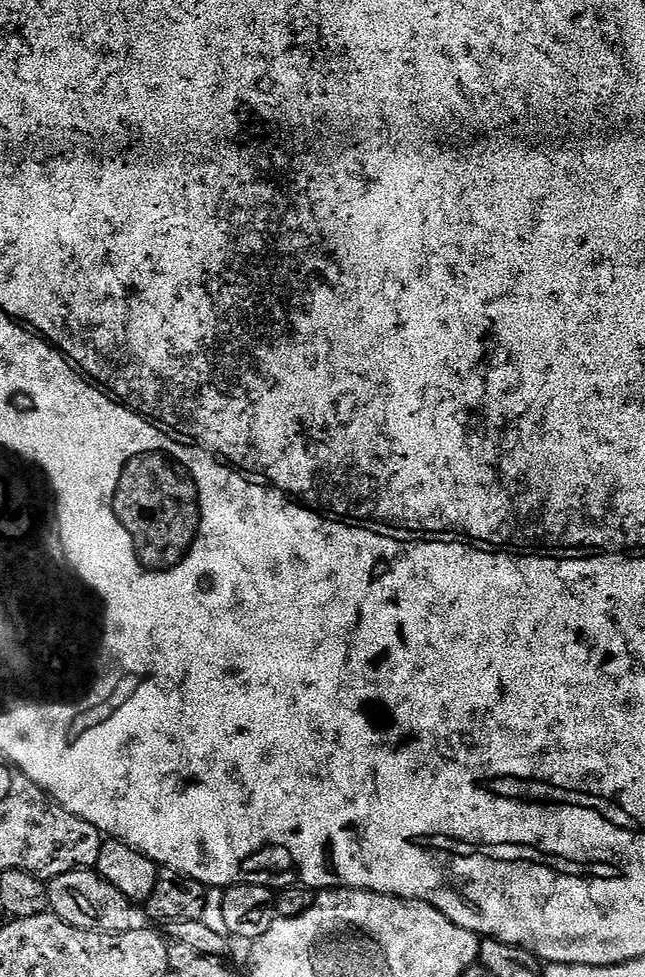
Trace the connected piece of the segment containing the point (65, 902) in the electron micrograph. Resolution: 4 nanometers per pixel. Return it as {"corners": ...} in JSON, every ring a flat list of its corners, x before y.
{"corners":[[95,870,67,872,47,881,48,907,52,915,62,918,70,926,78,926,91,932,129,932,149,927,148,913,143,907,133,904,126,894,110,886]]}

